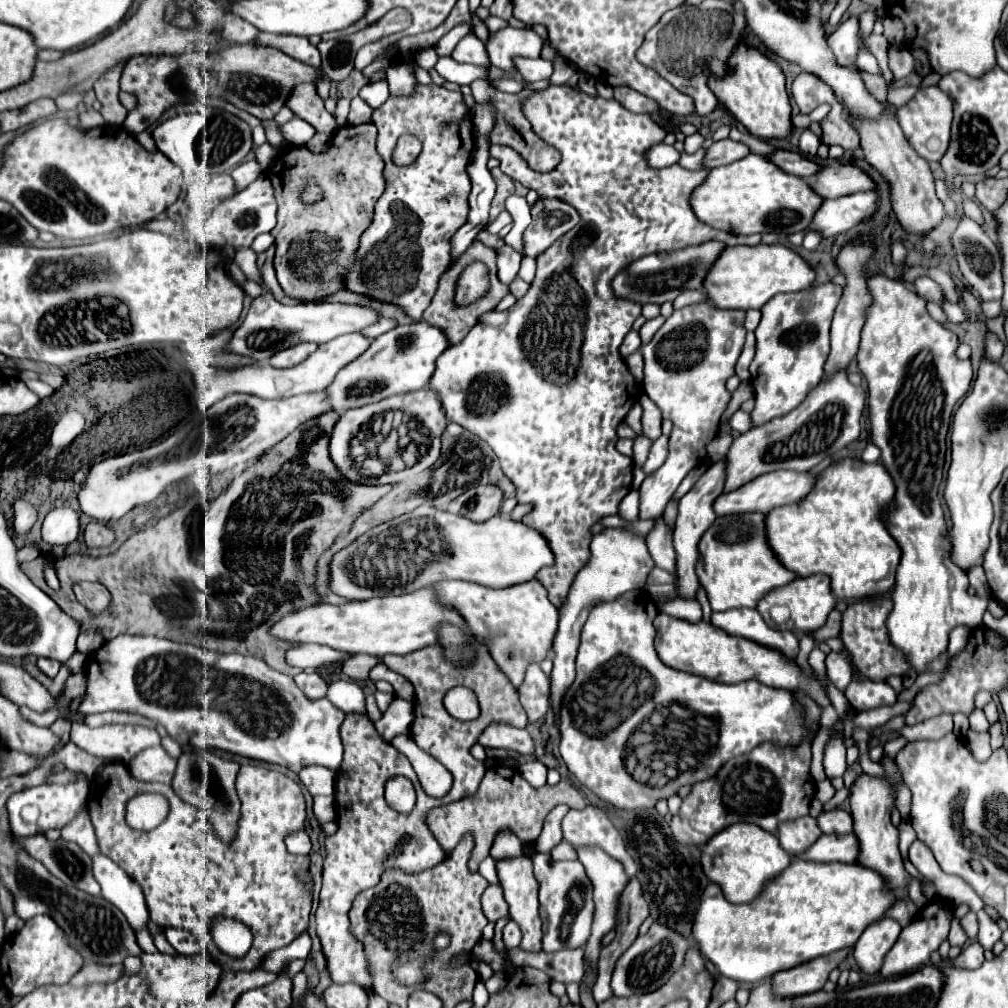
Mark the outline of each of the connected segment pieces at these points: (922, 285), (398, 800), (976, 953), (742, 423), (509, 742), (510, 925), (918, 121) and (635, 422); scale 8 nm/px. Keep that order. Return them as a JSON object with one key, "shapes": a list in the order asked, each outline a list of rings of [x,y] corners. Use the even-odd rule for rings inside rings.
{"shapes":[[[[919,276],[919,278],[913,282],[913,286],[915,286],[915,292],[917,292],[923,300],[935,302],[937,306],[943,304],[943,288],[941,288],[935,280],[931,280],[929,276]]],[[[405,776],[389,778],[387,784],[385,784],[385,800],[393,810],[397,810],[401,814],[411,812],[413,804],[415,804],[413,782],[407,780]]],[[[973,942],[951,962],[957,962],[957,966],[965,966],[965,968],[979,968],[983,964],[983,946],[979,942]]],[[[737,410],[730,418],[730,426],[741,434],[748,432],[753,428],[753,423],[749,413]]],[[[491,722],[477,742],[485,748],[505,748],[527,756],[533,754],[533,740],[527,734],[527,730],[513,728],[505,722]]],[[[507,922],[507,926],[503,928],[503,942],[507,948],[517,948],[521,942],[521,930],[517,926],[517,922]]],[[[937,86],[921,88],[907,104],[897,108],[897,120],[903,128],[905,138],[915,148],[915,152],[927,162],[931,162],[931,158],[939,160],[945,154],[945,148],[949,146],[951,138],[951,118],[953,118],[953,102]]],[[[635,404],[635,406],[631,408],[631,412],[629,412],[629,416],[625,418],[625,422],[627,422],[637,434],[641,434],[641,406],[639,406],[639,404]]]]}

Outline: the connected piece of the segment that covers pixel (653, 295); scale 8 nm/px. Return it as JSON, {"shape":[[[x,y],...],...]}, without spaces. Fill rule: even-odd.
{"shape":[[[709,240],[697,246],[687,246],[681,248],[679,252],[667,252],[667,254],[653,254],[653,256],[645,256],[637,262],[633,262],[629,268],[625,268],[625,272],[621,272],[615,280],[613,280],[613,290],[617,292],[617,296],[625,296],[633,302],[655,302],[655,304],[663,304],[667,300],[675,300],[677,294],[685,292],[685,290],[703,290],[703,280],[709,272],[709,268],[717,262],[717,258],[723,254],[727,246],[723,242],[717,240]]]}

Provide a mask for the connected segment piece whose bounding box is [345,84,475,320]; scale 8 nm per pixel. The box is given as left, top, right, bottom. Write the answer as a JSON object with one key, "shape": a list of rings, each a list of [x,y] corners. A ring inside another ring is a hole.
{"shape":[[[417,84],[413,94],[407,96],[389,96],[385,104],[373,110],[373,124],[379,130],[377,136],[377,152],[385,158],[387,164],[387,190],[379,198],[375,206],[375,216],[371,226],[365,230],[361,238],[361,246],[357,250],[357,260],[353,262],[353,270],[347,276],[347,290],[367,294],[371,298],[399,304],[409,316],[421,320],[423,310],[431,304],[437,286],[439,274],[449,268],[451,262],[451,236],[455,230],[465,224],[469,204],[467,196],[471,192],[471,180],[467,176],[467,164],[475,148],[473,138],[473,122],[469,116],[469,108],[463,100],[461,92],[449,92],[441,86]],[[401,134],[411,134],[421,140],[423,150],[417,160],[409,166],[397,166],[391,160],[393,148]]]}

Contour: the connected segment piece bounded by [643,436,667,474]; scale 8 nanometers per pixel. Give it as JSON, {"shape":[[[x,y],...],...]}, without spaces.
{"shape":[[[661,436],[657,442],[653,442],[651,446],[651,452],[649,452],[649,458],[647,462],[643,464],[643,470],[645,474],[651,474],[655,472],[667,458],[667,436]]]}

